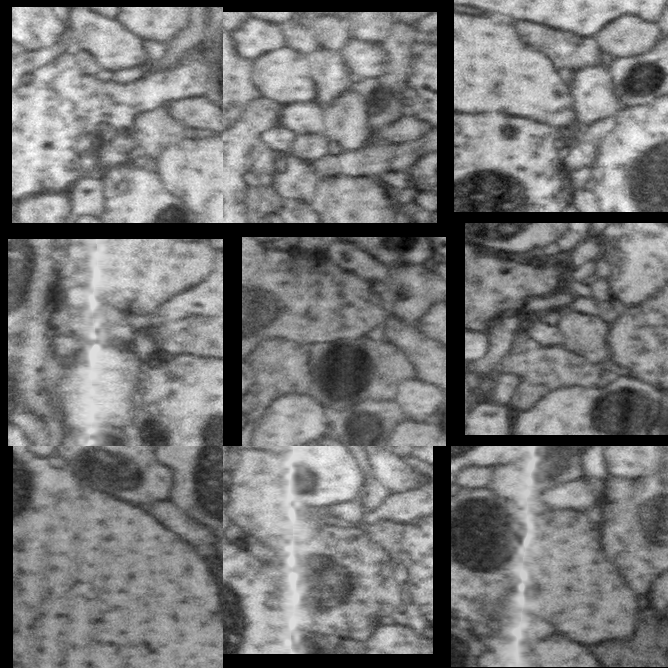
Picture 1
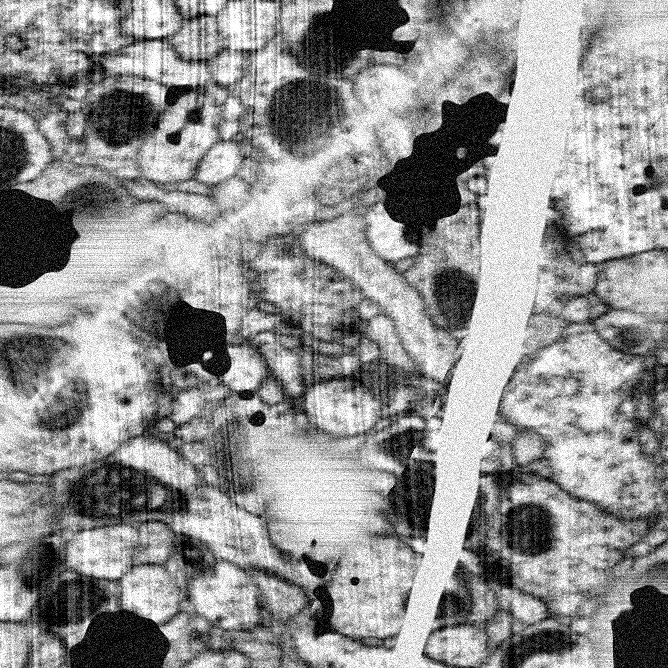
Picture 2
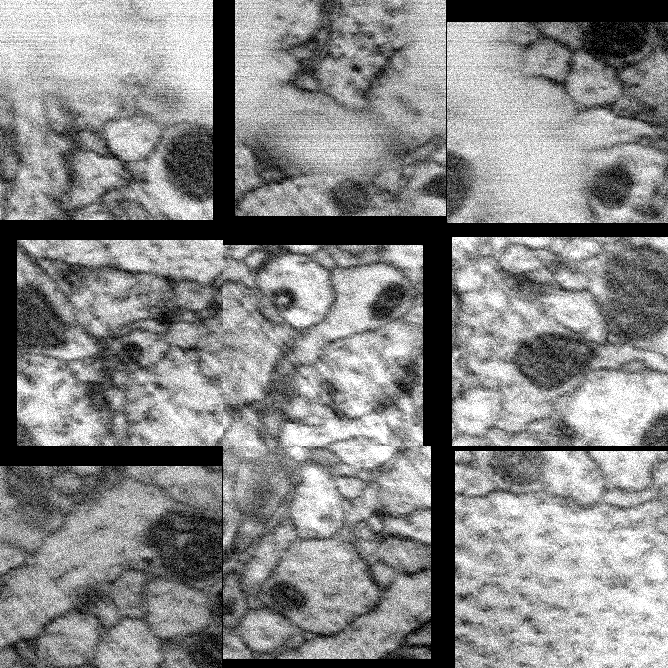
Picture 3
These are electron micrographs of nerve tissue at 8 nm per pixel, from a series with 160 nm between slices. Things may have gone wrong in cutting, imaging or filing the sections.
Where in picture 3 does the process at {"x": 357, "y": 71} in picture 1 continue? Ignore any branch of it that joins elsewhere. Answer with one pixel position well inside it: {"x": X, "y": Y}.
{"x": 593, "y": 84}

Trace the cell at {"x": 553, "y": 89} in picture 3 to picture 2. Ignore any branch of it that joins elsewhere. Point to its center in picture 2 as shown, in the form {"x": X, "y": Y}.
{"x": 200, "y": 39}

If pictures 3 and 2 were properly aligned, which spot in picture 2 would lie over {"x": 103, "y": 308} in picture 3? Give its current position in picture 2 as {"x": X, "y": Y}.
{"x": 662, "y": 288}

